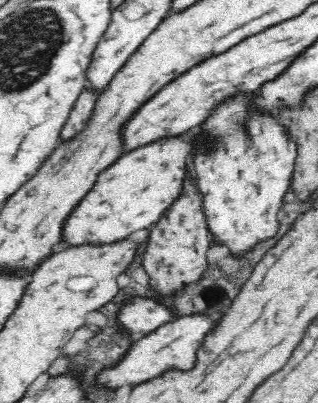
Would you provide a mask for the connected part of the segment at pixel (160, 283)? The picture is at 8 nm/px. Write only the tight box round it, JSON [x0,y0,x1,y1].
[142,170,212,298]

